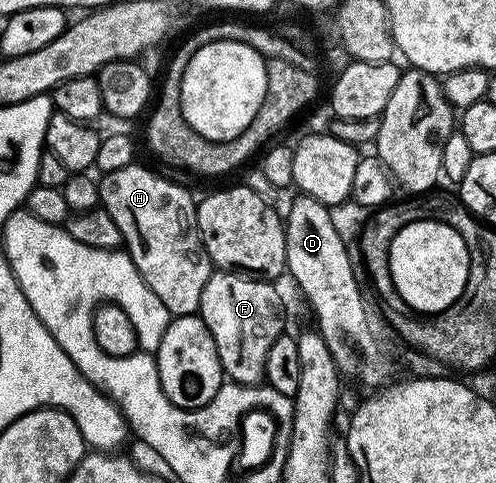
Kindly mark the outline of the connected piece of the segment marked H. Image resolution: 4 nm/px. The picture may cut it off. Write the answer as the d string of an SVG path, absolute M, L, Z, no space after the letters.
M139 162L122 170L105 172L99 177L102 207L118 222L126 251L138 274L158 294L169 317L191 316L199 313L202 290L212 276L214 265L206 254L196 225L197 201L180 184L143 168Z

